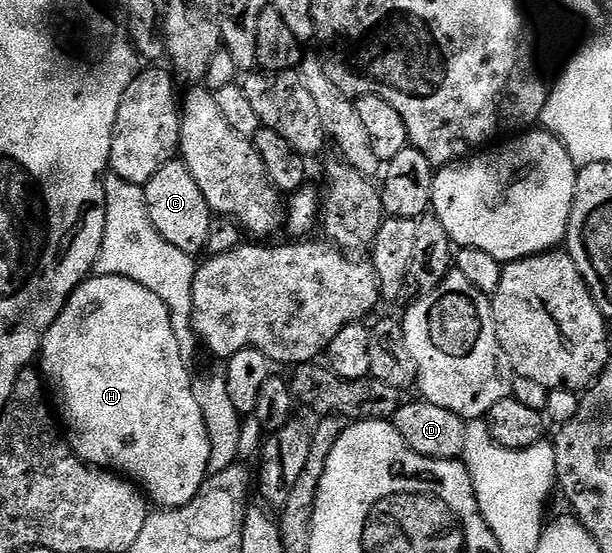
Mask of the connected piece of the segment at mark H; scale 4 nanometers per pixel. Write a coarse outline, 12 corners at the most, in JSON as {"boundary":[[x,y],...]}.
{"boundary":[[89,276],[44,333],[66,441],[160,509],[210,441],[170,315]]}

